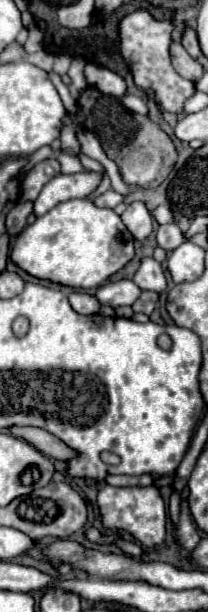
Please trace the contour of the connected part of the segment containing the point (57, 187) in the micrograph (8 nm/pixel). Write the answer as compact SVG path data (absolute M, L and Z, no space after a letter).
M77 172L77 174L59 174L53 176L41 190L41 194L35 200L35 214L43 216L51 208L55 208L61 202L73 200L73 198L85 198L89 192L97 188L101 180L101 174L97 172Z

